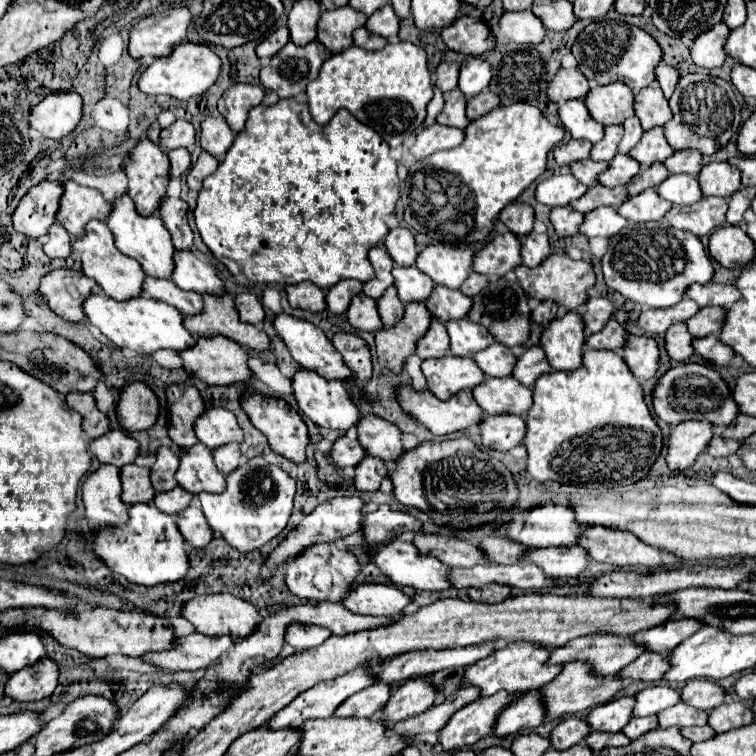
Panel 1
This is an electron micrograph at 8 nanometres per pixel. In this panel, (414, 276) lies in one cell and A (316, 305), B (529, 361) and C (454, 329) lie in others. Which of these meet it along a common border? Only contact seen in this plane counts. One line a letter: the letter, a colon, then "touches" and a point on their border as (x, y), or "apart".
A: apart
B: apart
C: apart

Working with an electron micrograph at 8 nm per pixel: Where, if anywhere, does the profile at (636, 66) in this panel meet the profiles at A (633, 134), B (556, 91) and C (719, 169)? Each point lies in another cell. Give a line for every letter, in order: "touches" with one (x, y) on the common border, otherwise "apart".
A: apart
B: touches (584, 75)
C: apart

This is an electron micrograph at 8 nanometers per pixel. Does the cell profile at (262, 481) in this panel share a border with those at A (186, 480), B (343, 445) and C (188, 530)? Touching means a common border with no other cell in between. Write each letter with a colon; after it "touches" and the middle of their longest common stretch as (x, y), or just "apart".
A: touches (214, 493)
B: apart
C: touches (205, 516)

